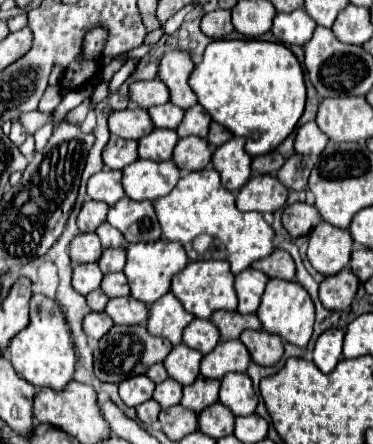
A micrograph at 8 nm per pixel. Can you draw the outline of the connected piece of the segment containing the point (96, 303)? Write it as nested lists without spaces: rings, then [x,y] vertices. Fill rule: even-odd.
[[[93,290],[93,292],[91,292],[91,294],[87,294],[85,298],[87,298],[89,308],[91,308],[91,310],[95,310],[95,312],[101,312],[101,310],[105,308],[105,304],[109,302],[109,298],[107,298],[101,290]]]

